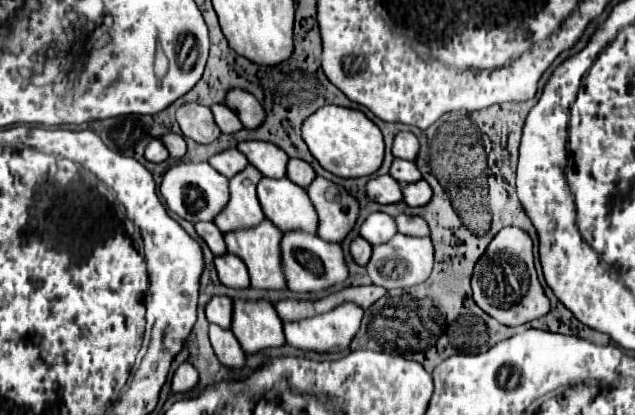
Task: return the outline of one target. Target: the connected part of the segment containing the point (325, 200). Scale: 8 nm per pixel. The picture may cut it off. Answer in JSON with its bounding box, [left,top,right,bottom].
[306,177,358,243]

